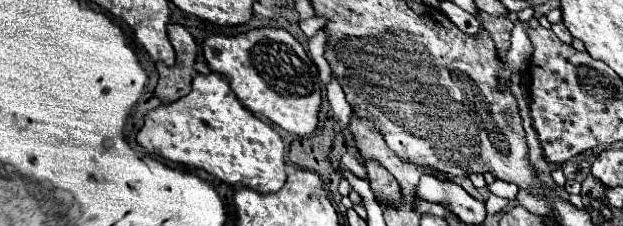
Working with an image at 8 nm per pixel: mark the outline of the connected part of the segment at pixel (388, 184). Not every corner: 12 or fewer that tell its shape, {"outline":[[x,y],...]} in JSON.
{"outline":[[366,161],[368,181],[376,197],[400,205],[402,191],[386,167]]}

